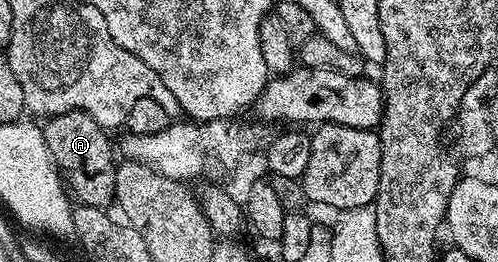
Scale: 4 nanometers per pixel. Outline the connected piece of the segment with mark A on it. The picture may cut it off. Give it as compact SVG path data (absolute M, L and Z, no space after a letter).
M67 111L51 116L43 124L44 140L56 166L66 176L67 182L80 194L79 202L89 207L99 207L113 202L116 189L117 160L112 160L114 143L108 140L109 132L84 111Z

